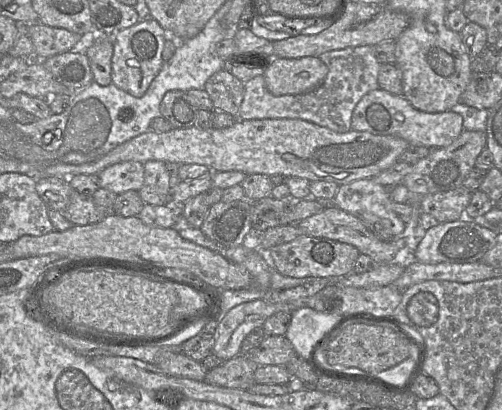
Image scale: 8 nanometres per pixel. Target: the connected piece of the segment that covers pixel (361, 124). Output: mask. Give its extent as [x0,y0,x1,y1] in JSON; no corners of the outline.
[351,88,463,149]

